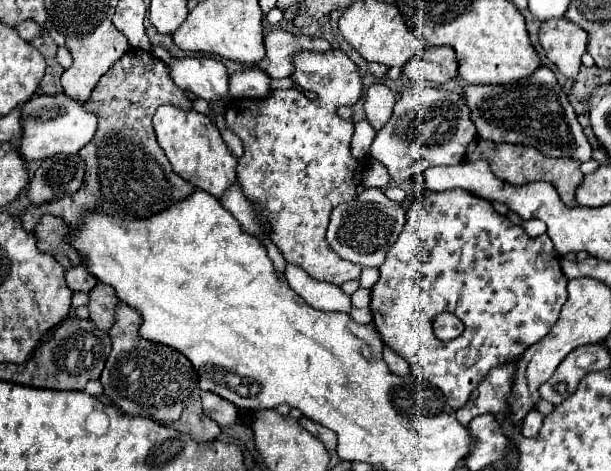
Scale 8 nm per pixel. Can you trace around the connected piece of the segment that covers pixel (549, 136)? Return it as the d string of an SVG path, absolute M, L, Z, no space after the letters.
M540 66L528 78L510 84L466 84L456 78L462 88L466 106L470 108L472 122L482 138L506 144L534 146L550 158L576 158L578 162L588 162L592 158L592 148L576 120L574 108L570 106L566 94L556 82L550 68Z

